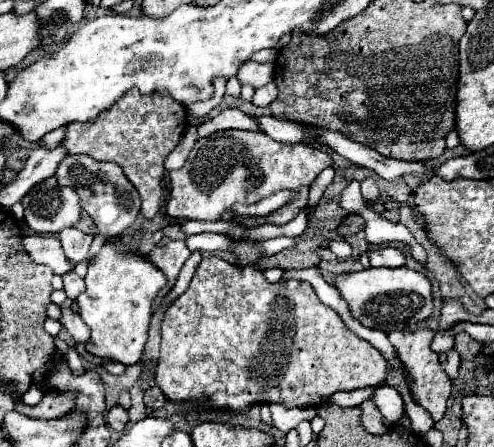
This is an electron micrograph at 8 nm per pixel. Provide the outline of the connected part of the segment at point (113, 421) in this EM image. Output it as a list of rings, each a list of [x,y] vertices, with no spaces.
[[[115,405],[115,407],[111,407],[111,409],[107,411],[107,423],[109,423],[111,429],[121,431],[127,421],[129,421],[129,415],[127,415],[127,411],[125,411],[121,405]]]

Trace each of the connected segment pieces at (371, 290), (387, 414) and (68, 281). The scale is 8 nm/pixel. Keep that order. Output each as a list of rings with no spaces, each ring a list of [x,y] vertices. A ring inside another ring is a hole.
[[[409,267],[399,269],[365,269],[357,273],[337,275],[335,281],[341,297],[349,303],[349,309],[357,321],[371,329],[385,329],[385,333],[397,329],[411,329],[431,317],[433,291],[427,275]]]
[[[379,385],[375,387],[371,401],[375,401],[379,405],[379,411],[383,413],[383,417],[387,421],[397,421],[399,417],[403,417],[405,413],[405,403],[403,397],[399,395],[397,389],[389,387],[389,385]]]
[[[69,271],[69,275],[63,277],[63,283],[65,283],[65,293],[69,299],[77,299],[79,293],[85,291],[85,281],[75,273],[75,271]]]

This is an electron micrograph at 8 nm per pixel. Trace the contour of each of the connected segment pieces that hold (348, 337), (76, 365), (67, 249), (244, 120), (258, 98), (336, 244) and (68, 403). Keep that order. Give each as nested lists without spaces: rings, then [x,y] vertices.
[[[203,257],[203,261],[195,269],[195,275],[193,275],[187,291],[183,295],[179,295],[171,303],[171,307],[165,311],[165,319],[161,325],[161,355],[159,355],[159,363],[157,363],[157,371],[155,371],[155,381],[161,387],[161,391],[173,401],[203,401],[204,404],[193,409],[190,408],[185,413],[186,419],[196,425],[199,423],[198,413],[204,405],[214,410],[231,411],[245,411],[253,403],[283,403],[285,407],[315,407],[321,403],[321,399],[325,399],[331,393],[379,385],[387,379],[389,371],[391,371],[391,367],[389,367],[387,359],[371,343],[367,343],[365,339],[359,339],[355,333],[347,331],[345,325],[341,323],[339,315],[333,309],[325,307],[317,299],[317,295],[309,283],[305,283],[305,281],[269,283],[263,277],[263,273],[251,265],[237,267],[237,265],[231,265],[219,257]]]
[[[75,345],[67,349],[67,361],[69,361],[69,367],[71,367],[71,371],[75,371],[77,375],[83,371],[81,357],[79,357],[79,353],[77,353],[77,347],[75,347]]]
[[[75,227],[63,229],[58,234],[65,256],[75,264],[89,257],[89,248],[93,236],[81,232]]]
[[[223,109],[217,117],[213,117],[211,121],[205,121],[203,125],[197,127],[197,135],[199,137],[207,137],[215,131],[225,131],[225,129],[249,129],[249,131],[263,131],[257,123],[255,117],[245,115],[239,109]]]
[[[267,83],[259,89],[255,89],[255,95],[253,95],[253,103],[257,107],[269,107],[271,101],[277,99],[277,85],[275,83]]]
[[[331,240],[329,248],[337,257],[351,257],[352,247],[345,240]]]
[[[45,393],[45,397],[41,399],[41,403],[37,407],[27,407],[21,397],[15,397],[15,411],[23,413],[23,415],[29,415],[29,417],[37,417],[37,419],[61,417],[71,407],[73,407],[73,397],[63,397],[59,393],[57,395],[55,393]]]

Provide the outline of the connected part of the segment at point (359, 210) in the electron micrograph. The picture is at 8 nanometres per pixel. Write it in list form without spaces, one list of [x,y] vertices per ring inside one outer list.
[[[367,203],[367,205],[353,205],[351,209],[353,209],[353,213],[361,215],[361,217],[365,219],[365,225],[367,225],[365,241],[367,241],[369,245],[389,245],[389,243],[393,243],[393,241],[401,241],[401,243],[405,241],[405,245],[411,247],[413,257],[415,257],[419,263],[425,265],[427,255],[425,255],[423,247],[413,239],[413,235],[411,235],[411,231],[407,229],[407,225],[403,225],[403,223],[399,223],[399,221],[387,221],[387,219],[383,219],[381,215],[377,215],[377,213],[373,211],[373,207],[371,207],[369,203]]]

